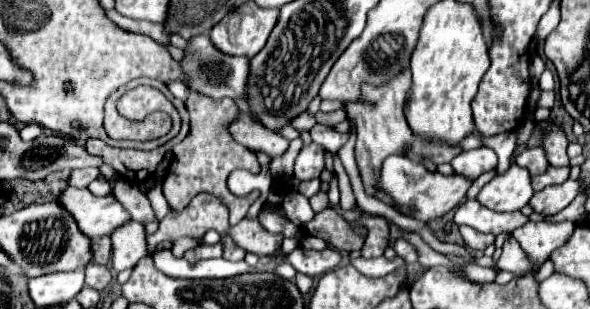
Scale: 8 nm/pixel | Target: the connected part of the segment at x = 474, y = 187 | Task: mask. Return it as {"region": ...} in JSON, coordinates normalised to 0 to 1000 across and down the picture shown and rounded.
{"region":[[[829,553],[829,560],[815,566],[808,586],[802,586],[802,592],[798,592],[798,605],[795,605],[795,618],[792,618],[792,644],[805,644],[805,631],[812,625],[812,612],[815,612],[815,605],[819,605],[819,599],[836,573],[836,566],[839,566],[839,560],[836,560],[836,553]]]}

